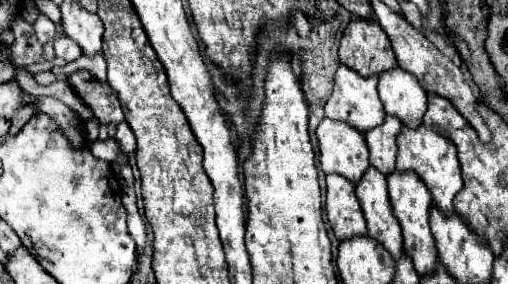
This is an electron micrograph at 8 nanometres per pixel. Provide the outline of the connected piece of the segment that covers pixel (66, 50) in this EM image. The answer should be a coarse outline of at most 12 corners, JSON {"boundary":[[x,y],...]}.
{"boundary":[[63,37],[55,39],[55,55],[75,61],[81,57],[81,47]]}

